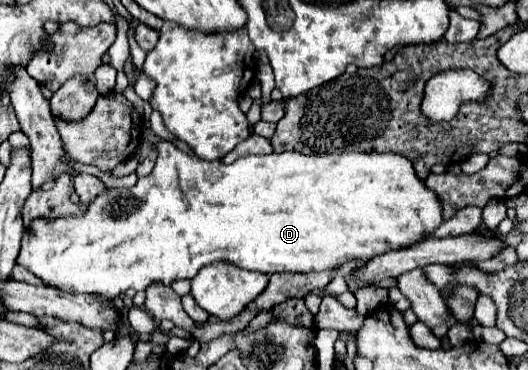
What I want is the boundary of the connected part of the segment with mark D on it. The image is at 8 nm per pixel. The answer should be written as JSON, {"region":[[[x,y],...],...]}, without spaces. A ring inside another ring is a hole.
{"region":[[[162,140],[156,144],[156,152],[158,152],[158,160],[156,166],[152,170],[150,176],[140,178],[136,182],[136,186],[132,186],[130,190],[116,190],[110,188],[108,192],[100,194],[90,206],[88,212],[82,218],[58,218],[58,220],[34,220],[32,222],[32,232],[34,236],[28,238],[28,234],[24,234],[22,240],[22,250],[18,256],[18,264],[26,266],[28,270],[32,270],[38,278],[42,278],[42,282],[52,284],[60,290],[72,292],[72,294],[100,294],[104,298],[116,298],[118,294],[126,292],[126,290],[146,290],[148,284],[152,282],[162,282],[162,284],[172,284],[178,278],[194,278],[198,274],[200,268],[216,262],[216,260],[226,260],[232,262],[244,270],[258,270],[262,274],[278,274],[278,272],[290,272],[290,274],[298,274],[298,272],[320,272],[320,270],[334,270],[342,264],[346,264],[348,260],[364,260],[370,262],[376,256],[388,254],[388,252],[396,252],[402,248],[410,248],[418,242],[422,242],[424,238],[428,238],[442,222],[442,210],[440,210],[440,200],[432,194],[432,190],[426,190],[424,182],[420,178],[416,178],[414,166],[412,162],[408,162],[408,158],[398,156],[398,154],[380,154],[380,152],[372,152],[372,154],[358,154],[358,152],[346,152],[346,154],[300,154],[300,152],[282,152],[282,154],[268,154],[268,156],[244,156],[240,160],[236,160],[230,166],[224,166],[222,162],[214,160],[214,162],[206,162],[200,160],[192,154],[186,154],[182,150],[178,150],[172,142]]]}

